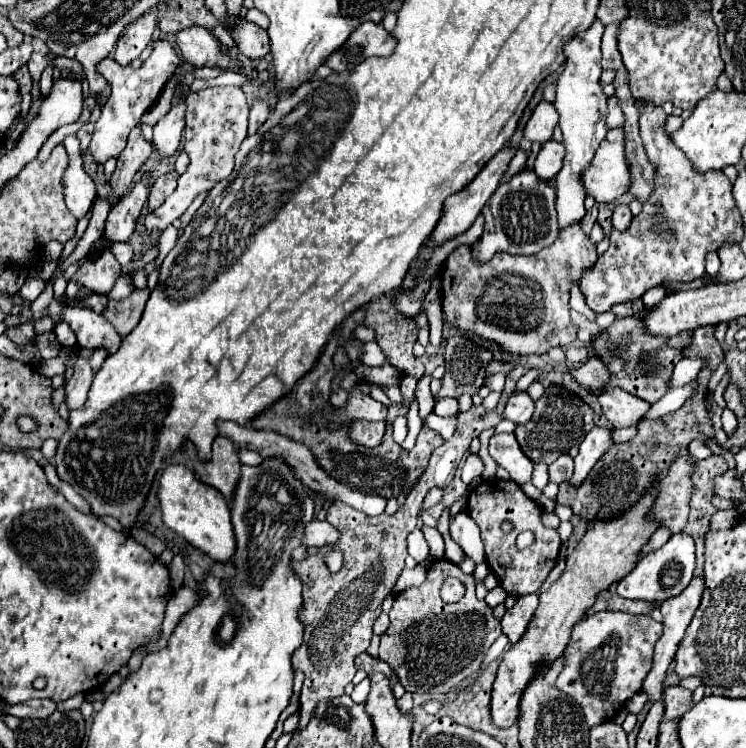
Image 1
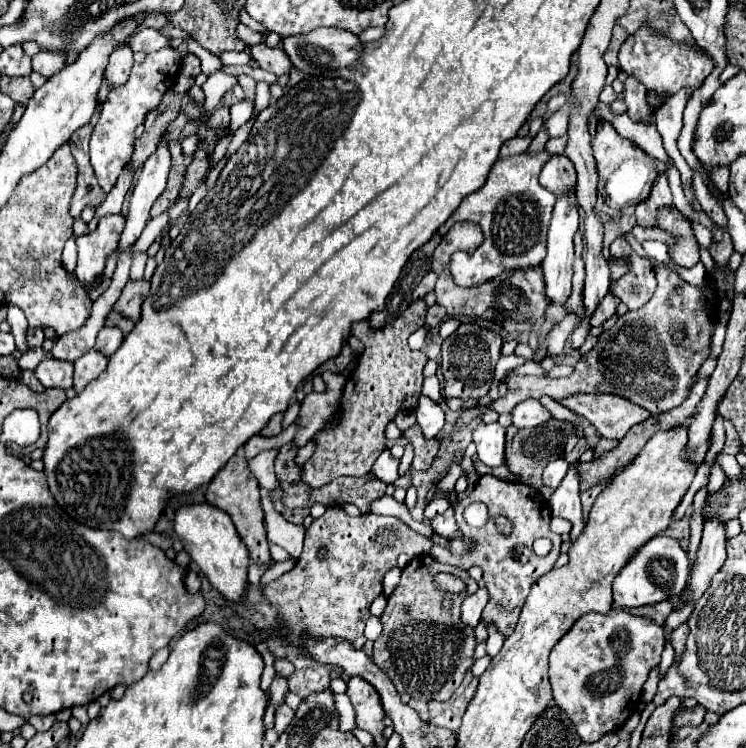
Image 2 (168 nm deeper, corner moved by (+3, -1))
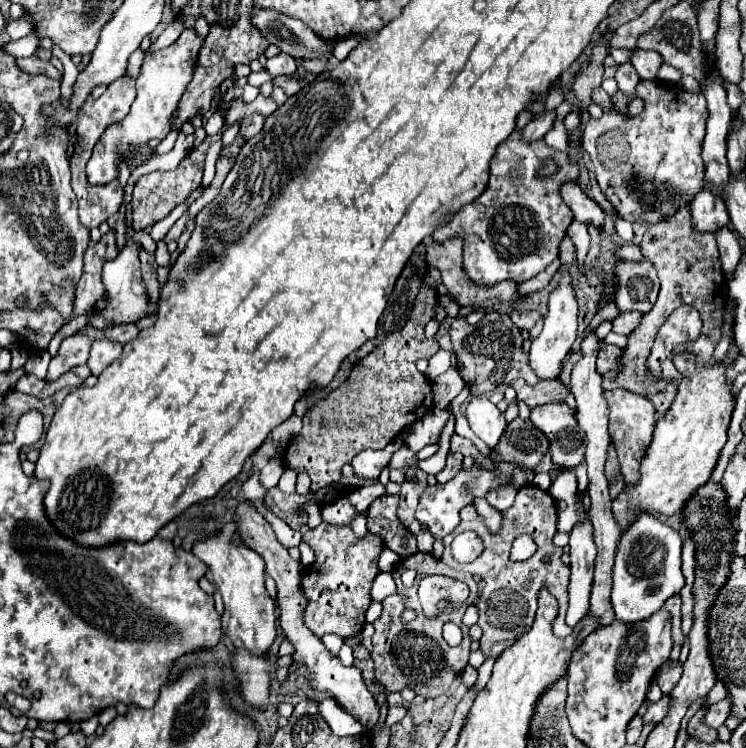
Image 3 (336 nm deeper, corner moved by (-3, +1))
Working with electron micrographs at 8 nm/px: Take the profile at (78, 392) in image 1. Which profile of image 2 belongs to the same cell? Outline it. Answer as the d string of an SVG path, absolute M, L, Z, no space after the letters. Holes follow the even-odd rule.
M89 350L89 352L83 354L81 358L77 358L77 360L73 362L73 366L75 366L73 390L75 390L75 394L79 394L79 392L83 392L83 388L85 388L87 382L91 382L93 378L97 378L97 376L105 370L105 366L107 366L107 356L99 354L99 352L95 352L95 350Z

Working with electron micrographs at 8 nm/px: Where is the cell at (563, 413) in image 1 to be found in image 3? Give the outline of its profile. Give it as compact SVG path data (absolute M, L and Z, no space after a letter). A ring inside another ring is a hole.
M515 418L507 424L497 448L491 448L493 462L513 462L525 468L535 468L539 460L547 454L549 442L541 430Z

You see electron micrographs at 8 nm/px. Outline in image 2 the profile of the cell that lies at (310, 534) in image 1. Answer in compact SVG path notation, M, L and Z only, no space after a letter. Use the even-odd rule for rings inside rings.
M263 498L265 522L267 522L267 540L283 546L291 556L299 556L305 540L305 526L287 522L271 504L269 498Z

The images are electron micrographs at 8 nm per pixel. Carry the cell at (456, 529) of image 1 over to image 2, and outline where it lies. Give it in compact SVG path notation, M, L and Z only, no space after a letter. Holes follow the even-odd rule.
M449 508L445 514L439 514L431 520L431 526L433 530L443 536L443 538L461 538L463 534L457 530L457 522L455 522L455 516L453 516L453 508Z

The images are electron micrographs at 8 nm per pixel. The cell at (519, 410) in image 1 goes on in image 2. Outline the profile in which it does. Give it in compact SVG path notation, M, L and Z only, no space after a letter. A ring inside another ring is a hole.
M523 400L519 402L513 410L511 410L511 418L513 418L513 426L517 428L533 428L543 424L545 420L551 418L551 414L541 406L539 400Z

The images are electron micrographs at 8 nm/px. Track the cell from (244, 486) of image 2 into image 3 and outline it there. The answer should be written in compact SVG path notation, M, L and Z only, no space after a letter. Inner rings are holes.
M241 504L237 508L239 520L237 520L237 528L239 528L239 536L245 542L245 546L249 546L251 550L255 550L263 560L265 560L265 568L267 574L275 580L277 584L277 600L279 600L279 610L281 610L281 628L283 634L287 636L287 640L295 646L295 654L293 654L293 663L305 662L307 670L309 670L309 688L317 690L317 692L325 692L331 698L335 698L335 702L349 712L353 718L357 718L357 722L361 722L365 728L373 728L379 720L379 706L373 698L373 694L367 690L361 672L355 666L343 666L341 660L337 656L333 656L325 644L319 640L319 636L315 636L305 624L303 624L303 612L305 612L305 594L301 592L301 564L295 562L289 554L287 548L277 540L271 524L251 506L251 504Z

